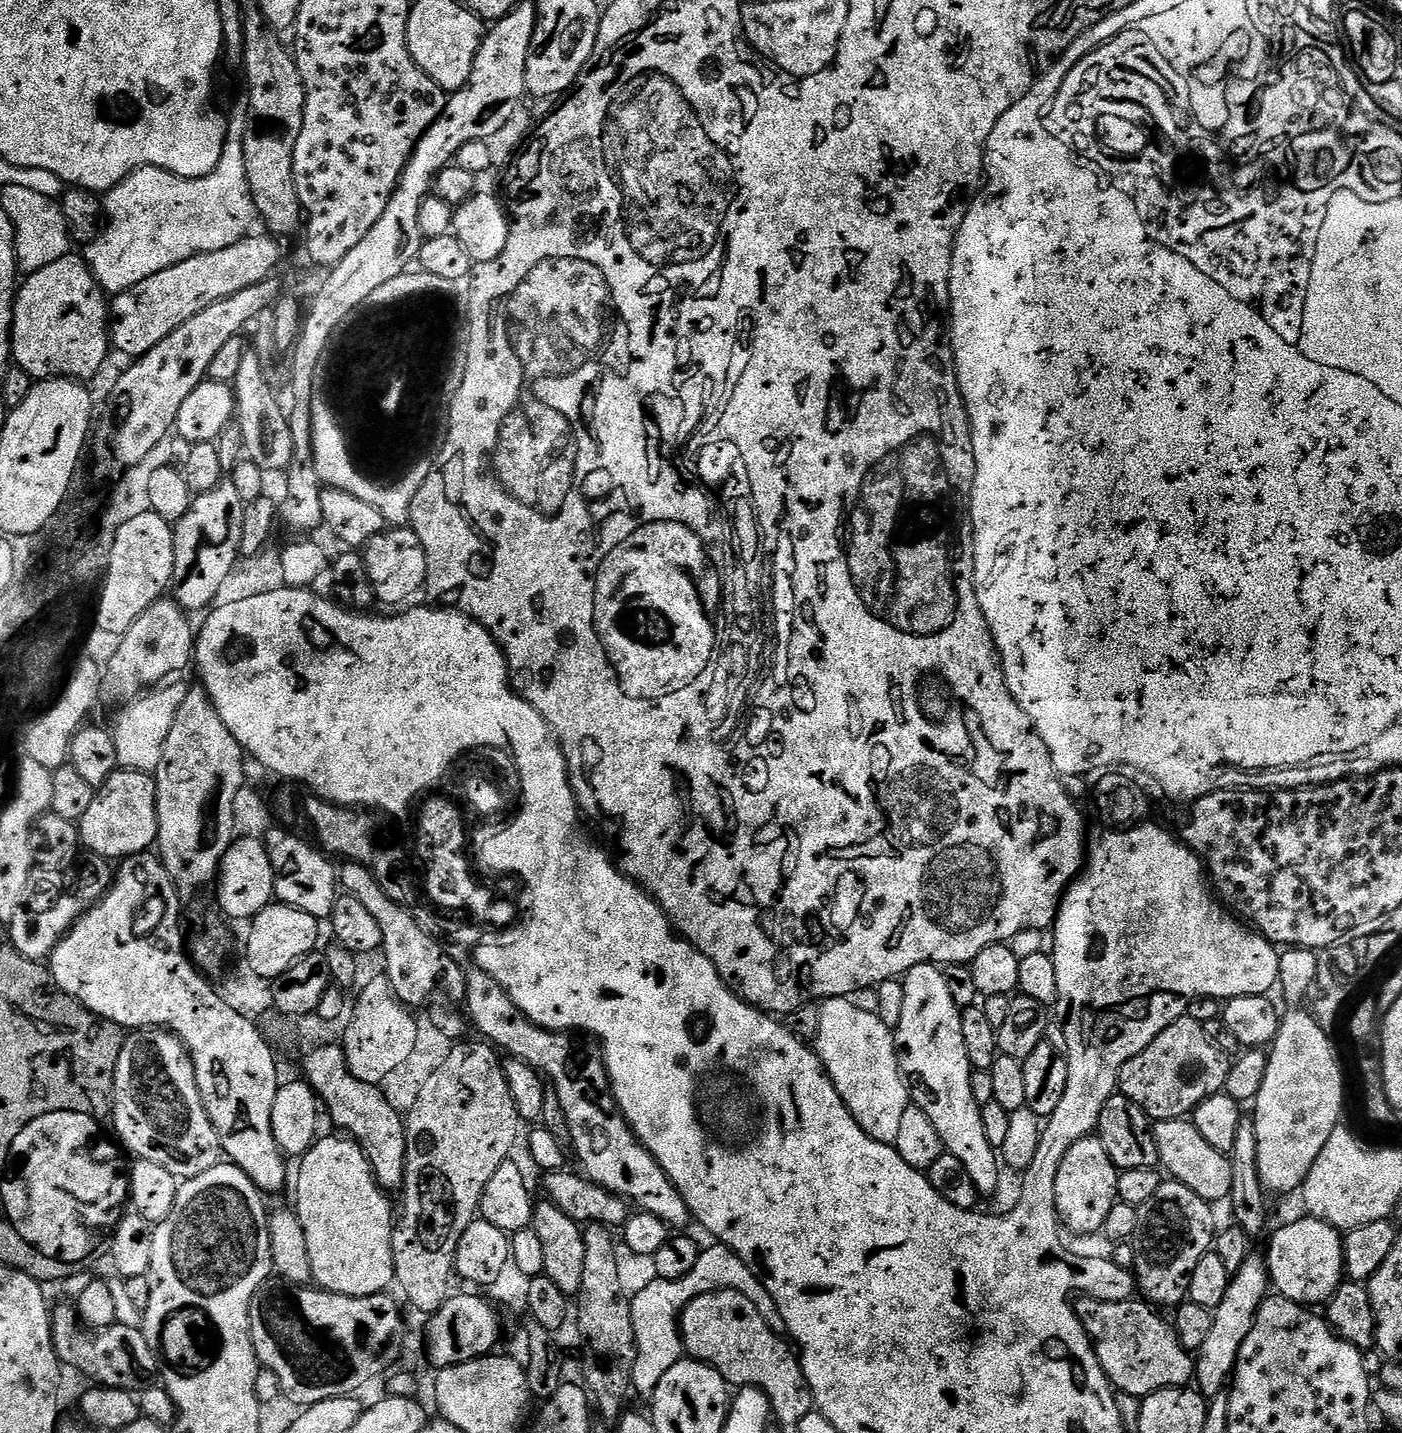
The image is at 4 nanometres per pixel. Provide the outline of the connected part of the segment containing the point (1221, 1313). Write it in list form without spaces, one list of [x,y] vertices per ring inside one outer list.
[[[1249,1254],[1237,1272],[1230,1276],[1222,1302],[1212,1312],[1212,1321],[1202,1346],[1194,1353],[1194,1384],[1201,1396],[1211,1398],[1229,1387],[1232,1371],[1238,1362],[1238,1350],[1246,1342],[1246,1334],[1254,1326],[1260,1303],[1269,1295],[1270,1277],[1268,1262],[1263,1255]]]

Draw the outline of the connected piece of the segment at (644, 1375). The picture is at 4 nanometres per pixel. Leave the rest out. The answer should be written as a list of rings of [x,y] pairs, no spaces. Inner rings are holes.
[[[719,1242],[713,1243],[713,1248],[705,1247],[700,1253],[698,1262],[694,1262],[694,1270],[686,1274],[686,1278],[677,1280],[655,1280],[637,1296],[631,1297],[633,1338],[636,1346],[636,1360],[632,1368],[632,1385],[635,1395],[651,1397],[653,1390],[662,1382],[666,1370],[674,1366],[682,1358],[682,1341],[680,1339],[680,1313],[694,1298],[707,1292],[717,1292],[719,1288],[735,1288],[738,1292],[751,1295],[758,1314],[772,1327],[773,1332],[784,1332],[782,1316],[778,1314],[778,1306],[774,1306],[774,1298],[762,1286],[762,1282],[734,1254]]]

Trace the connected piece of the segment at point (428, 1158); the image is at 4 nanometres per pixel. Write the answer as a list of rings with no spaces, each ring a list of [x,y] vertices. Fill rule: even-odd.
[[[479,1042],[480,1044],[464,1043],[457,1043],[450,1050],[450,1058],[434,1074],[430,1074],[426,1082],[422,1082],[422,1088],[417,1090],[417,1101],[406,1113],[404,1122],[404,1128],[408,1132],[406,1134],[406,1166],[404,1167],[404,1186],[402,1189],[404,1197],[400,1200],[400,1206],[398,1202],[398,1215],[395,1217],[392,1229],[392,1253],[394,1254],[394,1270],[396,1271],[394,1284],[397,1289],[400,1287],[404,1291],[405,1298],[418,1311],[425,1312],[425,1314],[437,1312],[450,1298],[448,1287],[451,1286],[452,1280],[454,1281],[458,1242],[462,1238],[462,1234],[466,1234],[466,1226],[470,1226],[473,1220],[477,1219],[482,1194],[486,1190],[486,1182],[490,1182],[490,1178],[494,1178],[495,1172],[498,1171],[498,1166],[502,1166],[502,1162],[508,1160],[510,1146],[513,1145],[514,1136],[522,1125],[518,1110],[514,1106],[514,1098],[510,1098],[510,1088],[504,1077],[504,1066],[497,1049],[487,1042]]]

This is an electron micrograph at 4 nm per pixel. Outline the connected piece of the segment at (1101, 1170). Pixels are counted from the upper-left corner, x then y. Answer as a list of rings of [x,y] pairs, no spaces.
[[[1093,1134],[1074,1142],[1070,1150],[1066,1150],[1066,1158],[1062,1158],[1062,1166],[1058,1166],[1058,1178],[1054,1178],[1054,1212],[1059,1223],[1073,1237],[1099,1233],[1104,1227],[1110,1210],[1118,1202],[1118,1182],[1120,1172],[1110,1162],[1106,1148],[1102,1146],[1100,1137]]]

